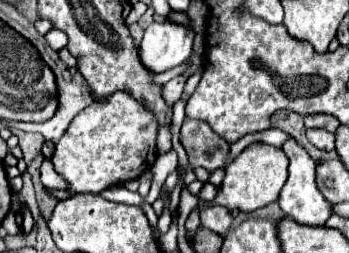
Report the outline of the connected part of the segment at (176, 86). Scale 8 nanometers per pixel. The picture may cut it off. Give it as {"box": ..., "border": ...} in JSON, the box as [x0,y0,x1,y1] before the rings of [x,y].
{"box":[162,75,186,103],"border":[[[178,75],[174,77],[172,81],[168,81],[162,89],[162,95],[168,103],[176,103],[180,97],[182,97],[182,91],[184,91],[184,85],[186,85],[186,77],[184,75]]]}

